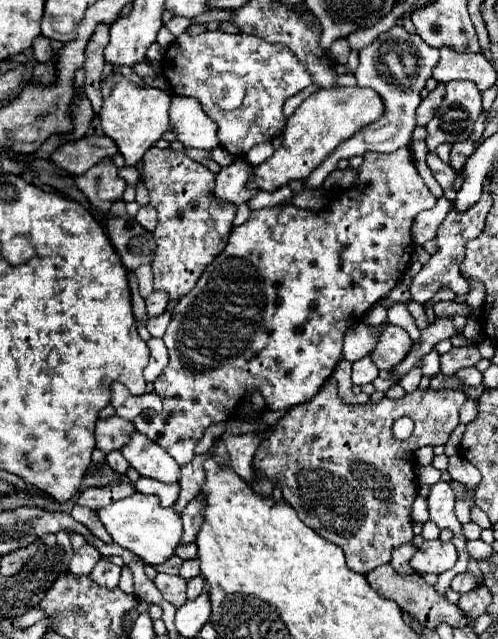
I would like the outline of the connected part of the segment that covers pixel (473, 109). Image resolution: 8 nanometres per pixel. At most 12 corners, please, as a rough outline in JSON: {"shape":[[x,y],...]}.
{"shape":[[470,80],[446,84],[426,124],[428,150],[468,140],[482,114]]}

